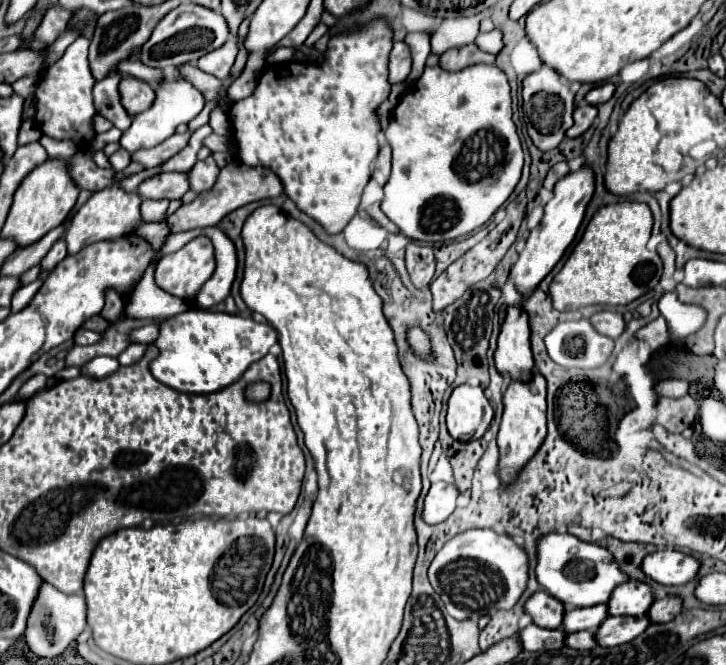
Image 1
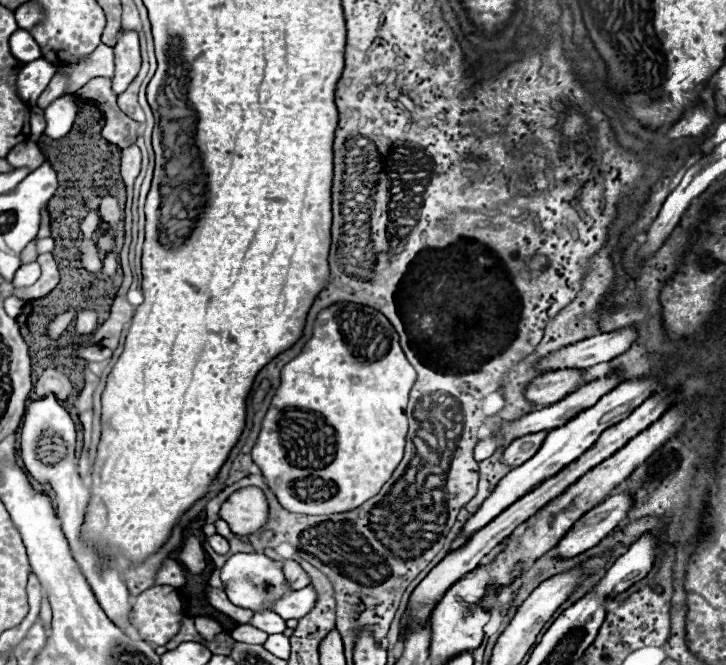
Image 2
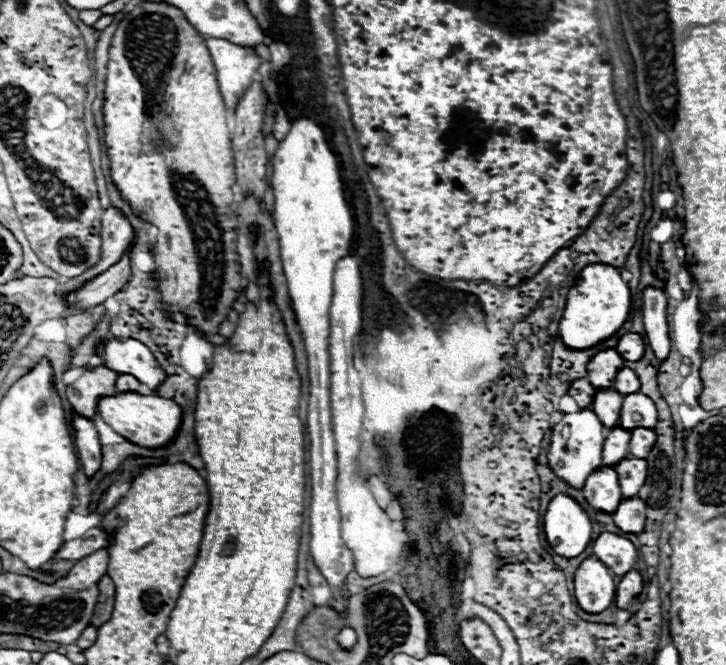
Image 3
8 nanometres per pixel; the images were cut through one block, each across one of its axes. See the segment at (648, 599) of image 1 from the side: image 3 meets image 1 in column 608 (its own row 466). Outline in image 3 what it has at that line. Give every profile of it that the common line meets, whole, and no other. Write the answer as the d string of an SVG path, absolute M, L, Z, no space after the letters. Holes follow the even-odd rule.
M600 466L596 472L592 472L586 478L582 492L594 508L614 514L614 508L618 508L618 504L622 500L622 490L618 484L616 468L614 466Z

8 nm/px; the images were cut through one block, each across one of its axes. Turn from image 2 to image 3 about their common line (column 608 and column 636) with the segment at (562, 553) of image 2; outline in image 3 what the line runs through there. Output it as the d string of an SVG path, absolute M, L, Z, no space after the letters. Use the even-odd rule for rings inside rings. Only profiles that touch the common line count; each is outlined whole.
M624 498L614 510L614 522L624 532L640 534L646 520L646 506L640 498Z

